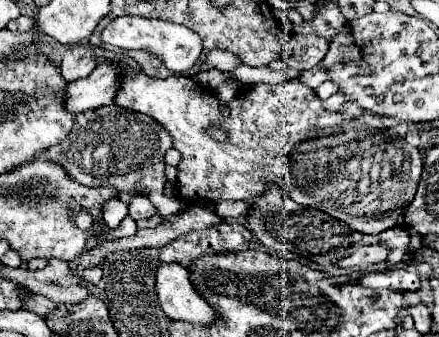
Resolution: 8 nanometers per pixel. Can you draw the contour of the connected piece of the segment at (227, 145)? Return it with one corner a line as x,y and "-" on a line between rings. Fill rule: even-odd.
122,61
114,63
118,63
120,69
120,85
114,103
124,109
146,113
170,131
174,149
182,153
182,161
178,163
178,195
188,201
248,201
264,193
264,181
272,181
280,185
292,197
292,201
320,209
330,217
344,221
358,233
378,235
390,227
396,227
398,217
404,215
404,209
410,205
416,193
422,173
422,155
418,147
406,143
396,127
388,127
382,117
366,113
356,119
344,119
340,113
322,109
314,91
302,85
298,79
288,79
280,85
258,83
246,93
238,93
230,101
230,115
224,117
218,111
218,97
186,75
152,79
142,69
134,69
-
208,129
222,129
228,139
218,143
212,139

